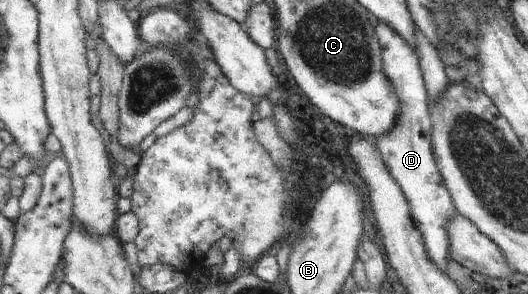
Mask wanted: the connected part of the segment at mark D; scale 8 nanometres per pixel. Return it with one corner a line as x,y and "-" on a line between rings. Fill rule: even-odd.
376,20
374,24
384,63
383,73
394,85
396,95
400,99
400,117
396,121
396,129
392,129
390,133
384,133
382,137
376,137
373,142
389,175
392,175
402,197
408,203
410,217
414,221
416,231
422,237
422,245
424,245
424,253
428,255
428,261
432,261
432,265
436,265
440,273
446,274
448,263
452,260
448,223
452,221
452,217
458,215
458,211
444,185
444,177
440,175
440,169
434,161
430,101
424,79
416,54
410,49
410,45
382,21

